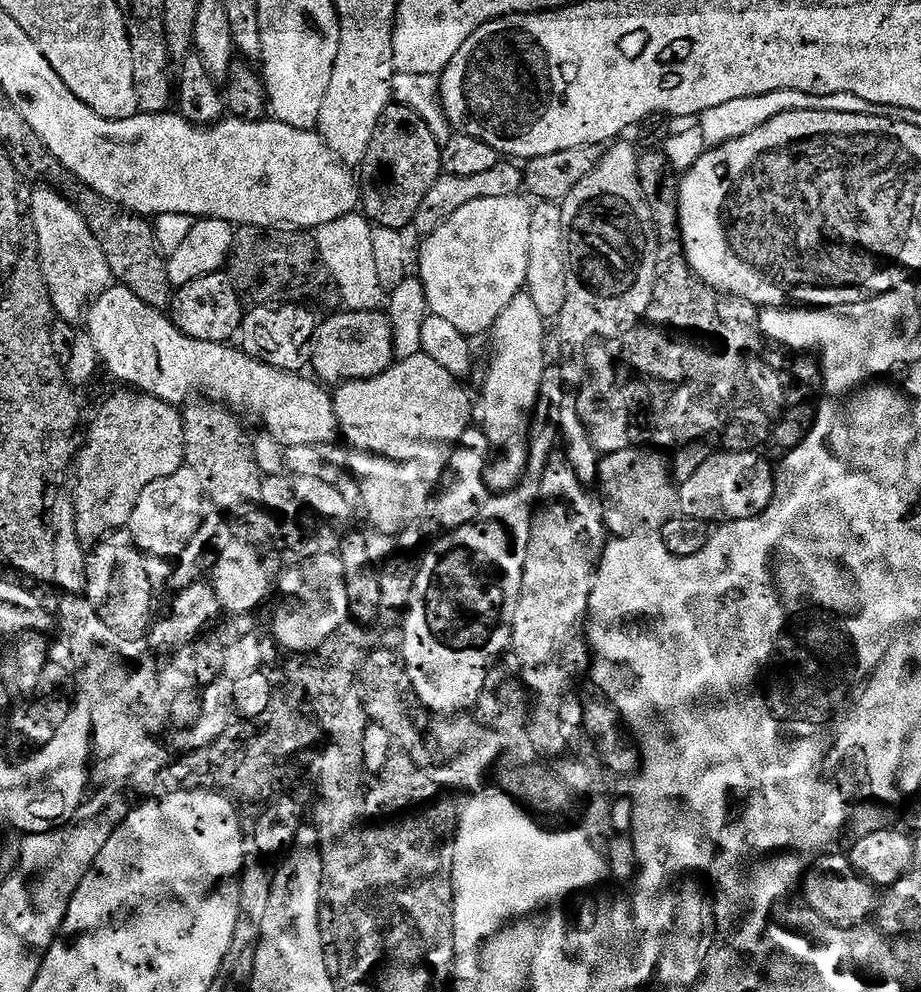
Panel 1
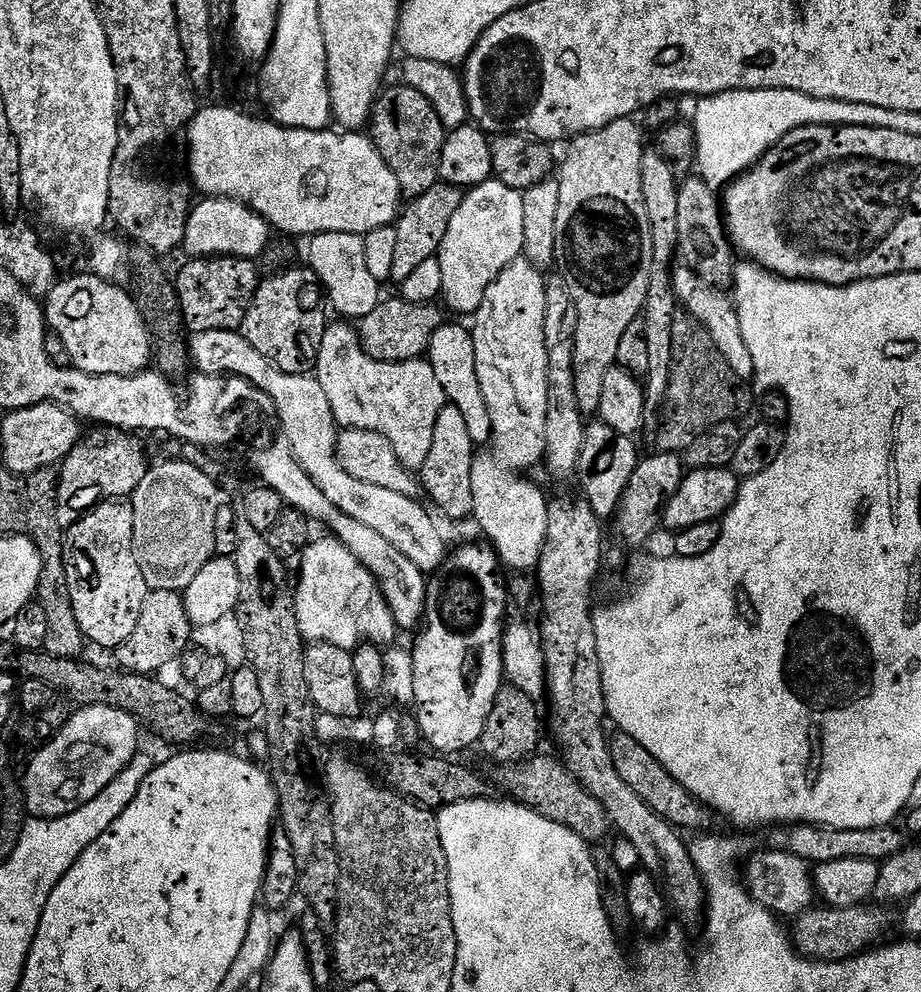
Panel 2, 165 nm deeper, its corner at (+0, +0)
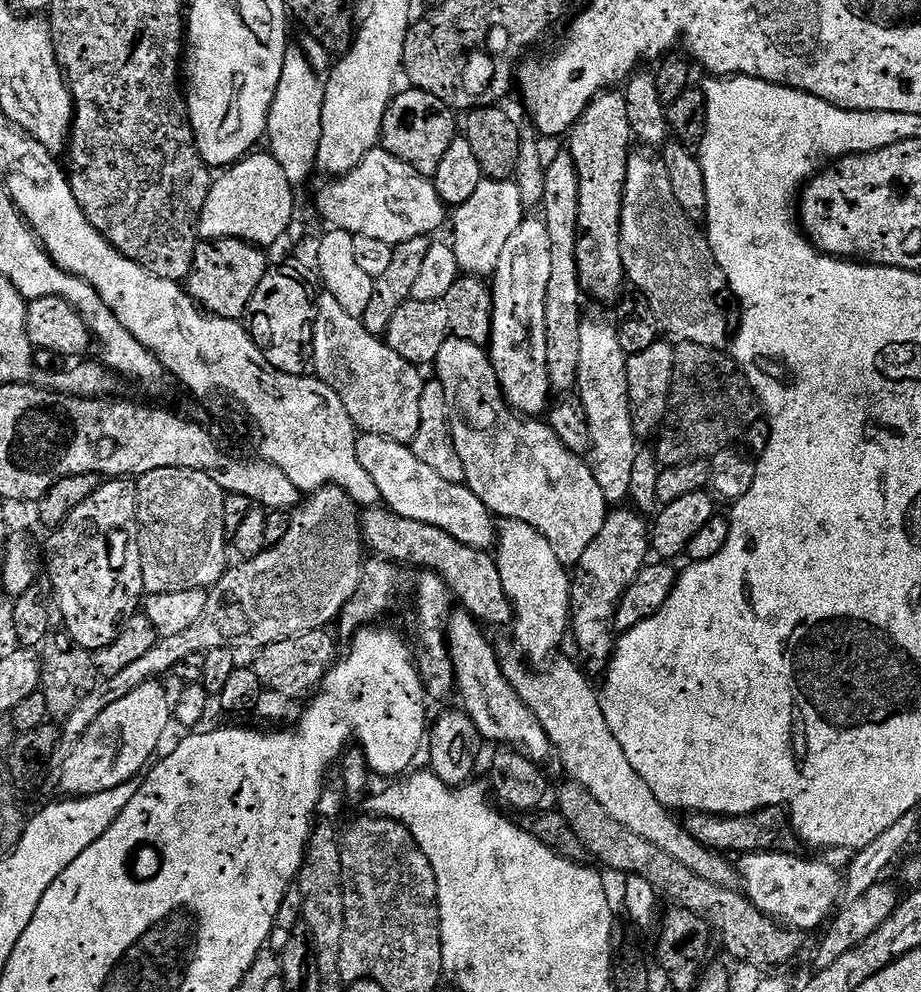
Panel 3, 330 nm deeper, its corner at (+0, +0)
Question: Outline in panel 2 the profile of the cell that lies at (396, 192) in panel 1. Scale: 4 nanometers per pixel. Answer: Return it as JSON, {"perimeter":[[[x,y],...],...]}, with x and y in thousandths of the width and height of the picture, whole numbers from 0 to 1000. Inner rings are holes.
{"perimeter":[[[431,83],[427,89],[418,88],[404,109],[403,129],[402,140],[423,171],[428,171],[440,199],[456,198],[476,184],[484,130],[461,96],[438,83]]]}

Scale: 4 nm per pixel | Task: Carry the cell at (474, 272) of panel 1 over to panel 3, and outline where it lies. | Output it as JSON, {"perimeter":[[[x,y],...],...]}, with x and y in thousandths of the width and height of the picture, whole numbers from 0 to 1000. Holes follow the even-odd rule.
{"perimeter":[[[527,180],[519,188],[519,192],[515,192],[514,198],[505,206],[498,207],[494,214],[495,219],[492,222],[490,219],[489,222],[489,230],[491,226],[489,245],[497,260],[501,275],[518,280],[533,279],[541,268],[541,260],[545,260],[545,251],[548,250],[549,244],[554,241],[554,236],[558,236],[558,232],[562,232],[565,225],[571,221],[571,211],[562,196],[562,188],[555,180]]]}

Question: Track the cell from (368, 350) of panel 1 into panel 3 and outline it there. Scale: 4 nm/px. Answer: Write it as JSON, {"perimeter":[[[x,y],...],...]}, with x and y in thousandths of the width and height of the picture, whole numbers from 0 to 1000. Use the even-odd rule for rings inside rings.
{"perimeter":[[[501,277],[499,281],[471,304],[442,302],[428,317],[419,346],[428,357],[453,369],[468,368],[485,343],[505,343],[526,349],[534,342],[534,295],[524,281]]]}

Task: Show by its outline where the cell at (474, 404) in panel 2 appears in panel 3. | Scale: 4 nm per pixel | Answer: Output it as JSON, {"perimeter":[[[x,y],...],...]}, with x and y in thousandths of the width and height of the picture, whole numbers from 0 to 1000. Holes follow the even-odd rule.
{"perimeter":[[[485,343],[476,353],[472,371],[472,382],[478,383],[480,393],[484,393],[491,441],[497,462],[502,462],[504,487],[508,493],[519,498],[535,521],[580,530],[580,534],[597,546],[608,569],[624,571],[632,558],[636,558],[636,550],[649,542],[649,534],[654,534],[662,515],[660,503],[654,498],[654,490],[649,490],[640,465],[635,461],[633,464],[633,459],[619,455],[590,422],[570,421],[552,408],[552,402],[543,392],[534,360],[522,348],[505,343]]]}

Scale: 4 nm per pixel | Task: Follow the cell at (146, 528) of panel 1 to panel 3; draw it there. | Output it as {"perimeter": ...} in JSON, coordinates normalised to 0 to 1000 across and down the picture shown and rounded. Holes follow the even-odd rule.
{"perimeter":[[[181,472],[163,474],[163,478],[151,481],[147,489],[150,502],[148,531],[152,534],[152,566],[157,598],[170,601],[202,595],[229,594],[250,572],[250,537],[243,532],[241,522],[245,498],[237,490],[237,486],[215,474]]]}

